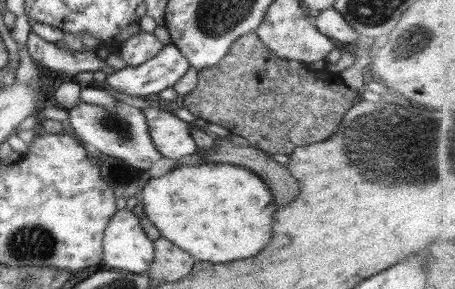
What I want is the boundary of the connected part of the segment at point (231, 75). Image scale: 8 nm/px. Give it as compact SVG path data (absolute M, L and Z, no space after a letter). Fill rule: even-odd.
M255 32L246 33L246 35L242 35L242 37L238 37L237 40L234 40L233 44L227 49L226 55L224 55L215 66L201 69L197 72L197 76L197 86L183 97L183 107L186 107L190 113L193 113L200 119L204 119L209 123L216 123L216 125L222 125L222 127L228 129L231 134L244 137L244 139L249 141L249 145L257 147L271 155L274 153L282 153L291 156L292 152L298 147L306 146L312 142L324 141L326 138L329 138L331 134L338 129L343 115L360 99L360 92L347 88L339 74L332 73L331 83L328 81L325 82L320 79L320 75L318 75L316 71L308 68L305 62L276 57L269 48L261 42L261 39L258 38L258 35Z

